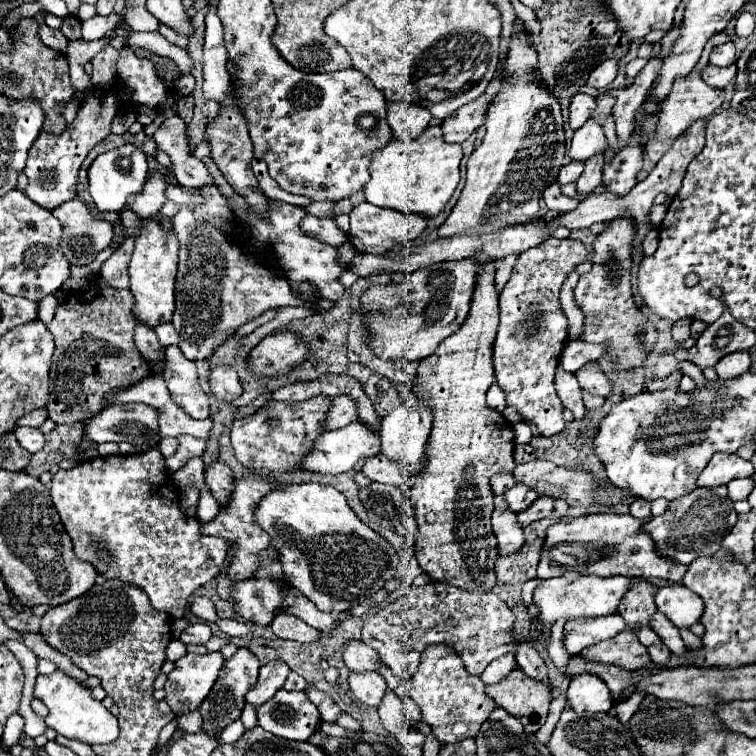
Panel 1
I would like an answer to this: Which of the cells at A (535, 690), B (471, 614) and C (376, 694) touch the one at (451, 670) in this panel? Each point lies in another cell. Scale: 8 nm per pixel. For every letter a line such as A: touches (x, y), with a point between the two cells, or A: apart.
A: touches (490, 696)
B: touches (451, 648)
C: apart

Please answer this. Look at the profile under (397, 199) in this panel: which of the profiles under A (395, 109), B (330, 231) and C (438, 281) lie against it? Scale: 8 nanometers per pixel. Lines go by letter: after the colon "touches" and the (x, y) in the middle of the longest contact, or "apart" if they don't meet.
A: touches (413, 139)
B: apart
C: apart

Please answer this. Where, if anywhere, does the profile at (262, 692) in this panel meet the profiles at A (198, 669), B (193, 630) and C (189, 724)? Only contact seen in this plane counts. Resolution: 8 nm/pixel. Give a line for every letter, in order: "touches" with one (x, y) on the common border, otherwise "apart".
A: apart
B: apart
C: apart

